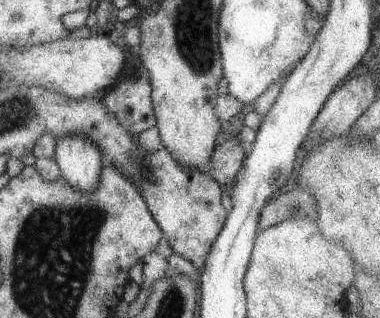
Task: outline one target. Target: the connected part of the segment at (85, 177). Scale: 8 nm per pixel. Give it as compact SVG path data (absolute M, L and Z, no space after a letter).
M73 133L54 142L54 158L60 176L80 191L90 191L100 173L101 151L93 141Z

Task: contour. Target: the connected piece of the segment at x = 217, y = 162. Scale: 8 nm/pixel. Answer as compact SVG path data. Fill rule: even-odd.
M227 137L219 145L214 146L214 151L209 159L209 173L217 184L225 188L228 180L234 180L242 165L246 147L236 137Z

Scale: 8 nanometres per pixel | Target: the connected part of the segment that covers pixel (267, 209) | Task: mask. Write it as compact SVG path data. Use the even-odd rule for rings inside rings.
M297 185L293 190L280 194L263 205L258 218L258 230L278 225L299 212L314 221L318 215L315 197L307 187Z

